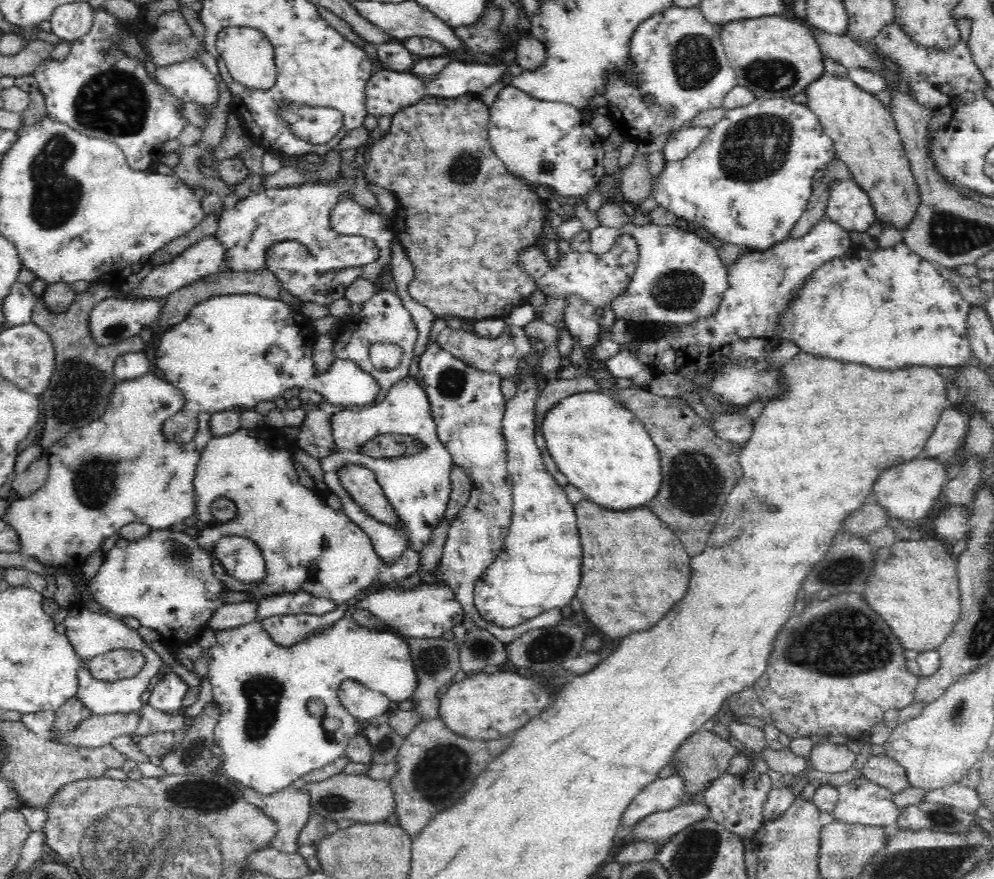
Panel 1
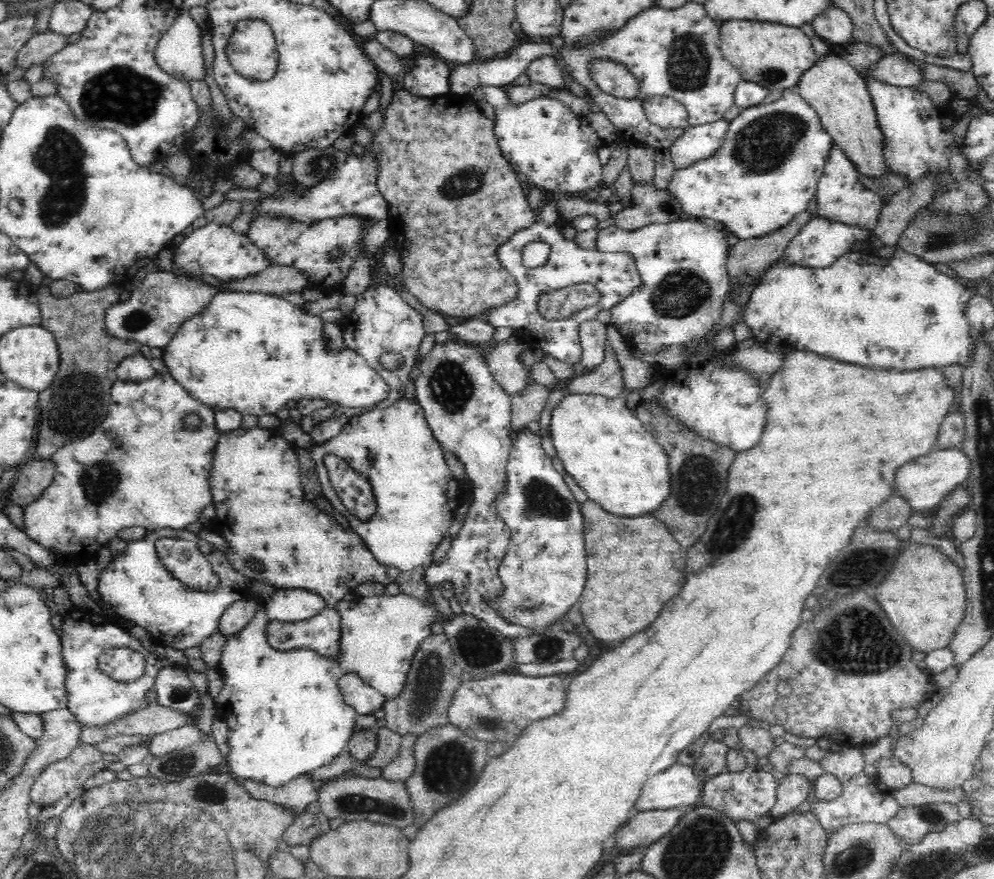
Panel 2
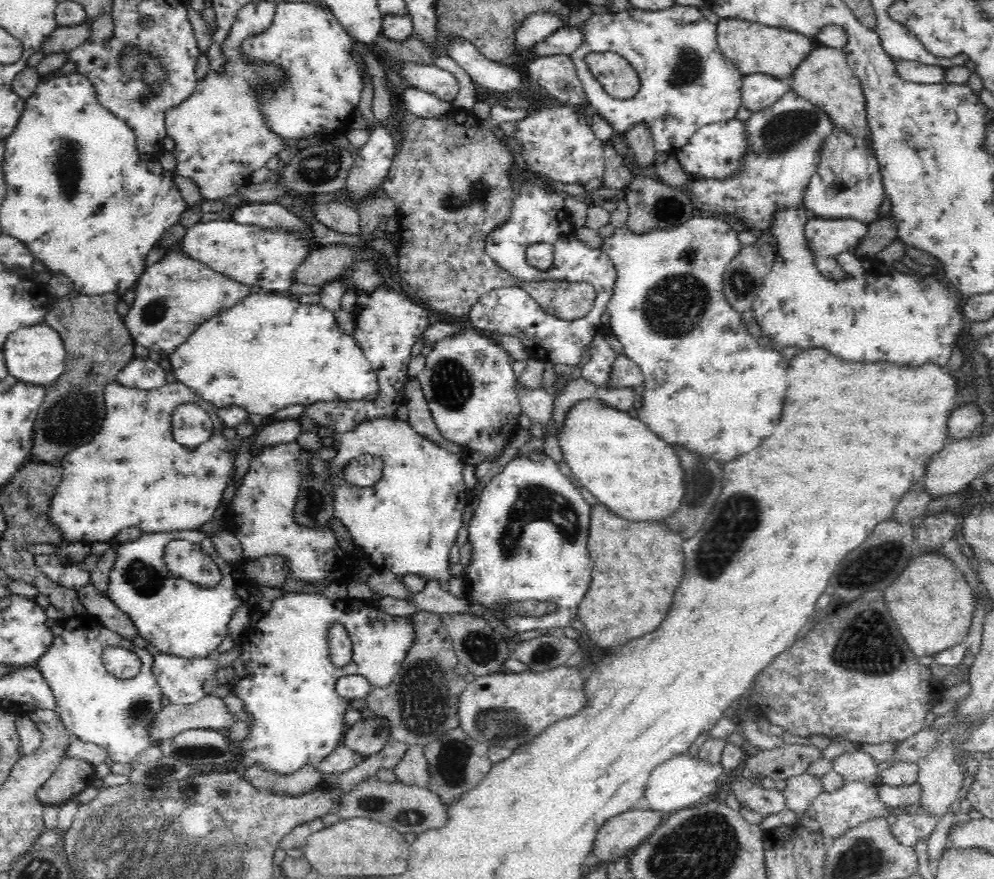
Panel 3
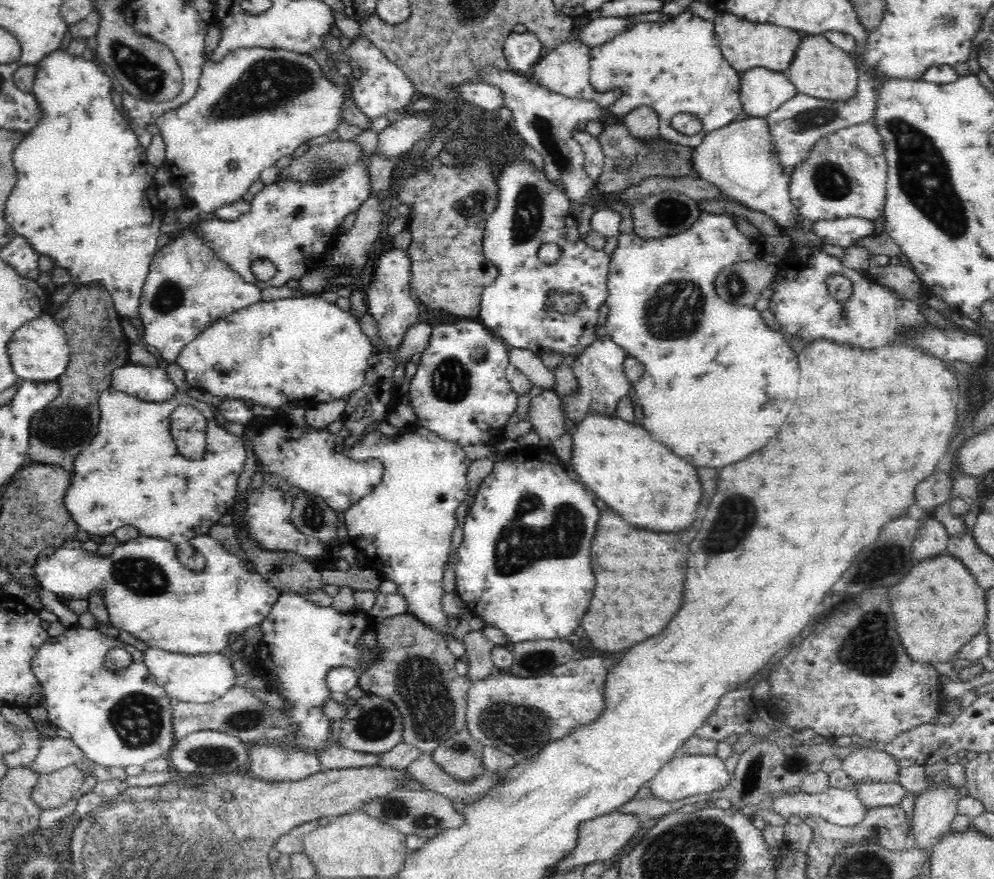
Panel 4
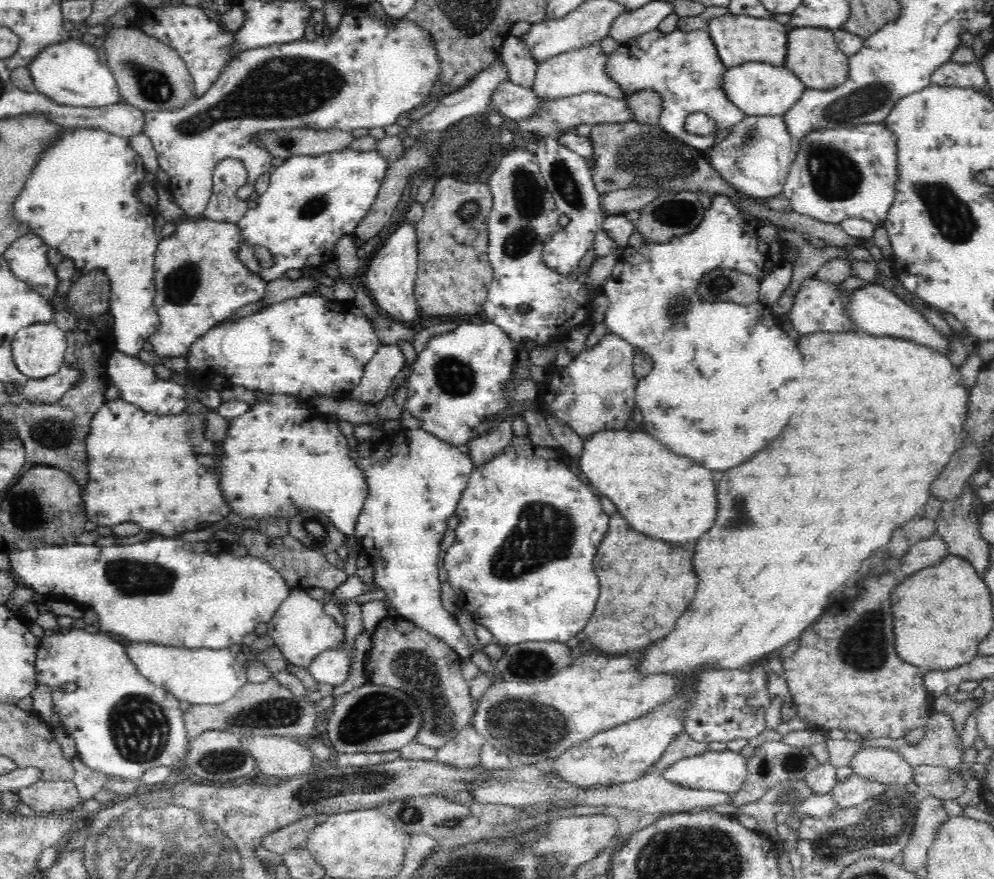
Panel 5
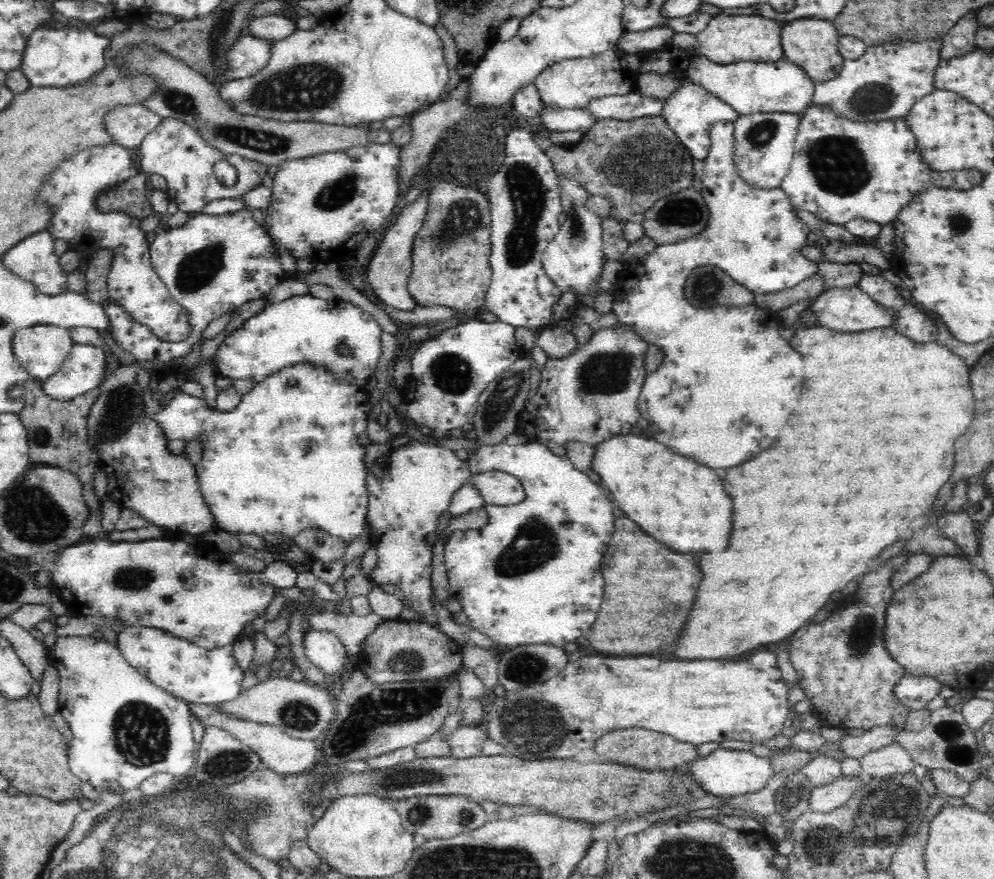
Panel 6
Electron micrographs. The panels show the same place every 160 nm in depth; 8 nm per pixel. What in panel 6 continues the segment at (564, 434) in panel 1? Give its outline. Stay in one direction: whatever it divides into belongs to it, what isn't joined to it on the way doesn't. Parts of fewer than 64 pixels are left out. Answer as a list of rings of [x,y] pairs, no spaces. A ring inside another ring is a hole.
[[[618,436],[600,442],[594,450],[592,470],[600,474],[606,488],[614,495],[618,508],[626,512],[630,520],[634,520],[644,532],[652,538],[664,542],[676,552],[720,552],[726,550],[730,532],[732,532],[732,500],[724,490],[722,480],[712,468],[706,468],[686,456],[674,454],[670,448],[660,444],[658,440],[650,440],[644,436]]]

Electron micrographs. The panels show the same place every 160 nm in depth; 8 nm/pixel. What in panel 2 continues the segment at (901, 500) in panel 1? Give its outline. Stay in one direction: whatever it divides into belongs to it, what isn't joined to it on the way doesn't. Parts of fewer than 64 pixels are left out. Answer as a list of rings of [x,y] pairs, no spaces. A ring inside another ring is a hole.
[[[934,448],[926,456],[921,456],[896,470],[896,482],[894,493],[904,497],[913,512],[930,512],[936,508],[943,499],[954,490],[961,486],[962,482],[970,476],[970,457],[962,449],[936,449]]]

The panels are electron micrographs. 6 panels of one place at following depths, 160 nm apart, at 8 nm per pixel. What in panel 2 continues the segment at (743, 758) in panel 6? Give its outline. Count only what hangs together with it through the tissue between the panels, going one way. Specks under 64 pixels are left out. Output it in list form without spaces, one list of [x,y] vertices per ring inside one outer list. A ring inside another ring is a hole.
[[[678,764],[652,776],[642,788],[634,812],[693,808],[702,800],[701,779],[694,773],[693,766]]]

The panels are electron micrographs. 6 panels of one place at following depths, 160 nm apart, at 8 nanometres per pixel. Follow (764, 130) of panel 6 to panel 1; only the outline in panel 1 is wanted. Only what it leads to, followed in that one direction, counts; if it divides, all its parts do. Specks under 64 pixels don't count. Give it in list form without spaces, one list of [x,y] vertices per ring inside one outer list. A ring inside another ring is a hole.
[[[694,126],[684,127],[667,138],[662,152],[667,162],[678,162],[684,160],[690,152],[694,152],[704,138],[708,136],[710,127]],[[905,243],[872,252],[851,246],[842,257],[814,270],[797,293],[796,300],[779,316],[774,334],[798,344],[802,352],[884,370],[908,366],[966,367],[970,362],[967,316],[971,305],[939,274],[936,264],[924,260]]]

